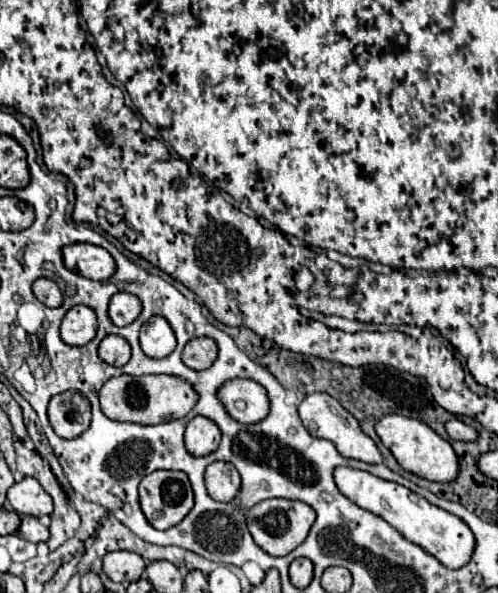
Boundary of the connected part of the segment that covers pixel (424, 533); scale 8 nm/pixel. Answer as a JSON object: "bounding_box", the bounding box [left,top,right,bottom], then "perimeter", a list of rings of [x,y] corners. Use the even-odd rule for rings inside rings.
{"bounding_box":[334,467,476,569],"perimeter":[[[338,467],[334,471],[334,481],[336,481],[338,489],[350,501],[354,501],[362,509],[372,511],[374,515],[380,515],[382,519],[386,519],[408,541],[420,545],[424,551],[434,555],[444,567],[460,569],[472,559],[476,539],[472,535],[472,529],[460,517],[428,503],[424,497],[416,495],[414,491],[410,491],[398,483],[380,479],[368,471],[360,471],[360,469],[352,469],[352,467]]]}

